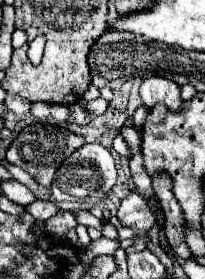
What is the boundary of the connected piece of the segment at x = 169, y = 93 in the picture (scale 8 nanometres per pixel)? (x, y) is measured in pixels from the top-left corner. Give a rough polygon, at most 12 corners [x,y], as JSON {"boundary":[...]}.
{"boundary":[[163,76],[141,82],[141,98],[147,108],[165,104],[181,110],[179,86]]}

